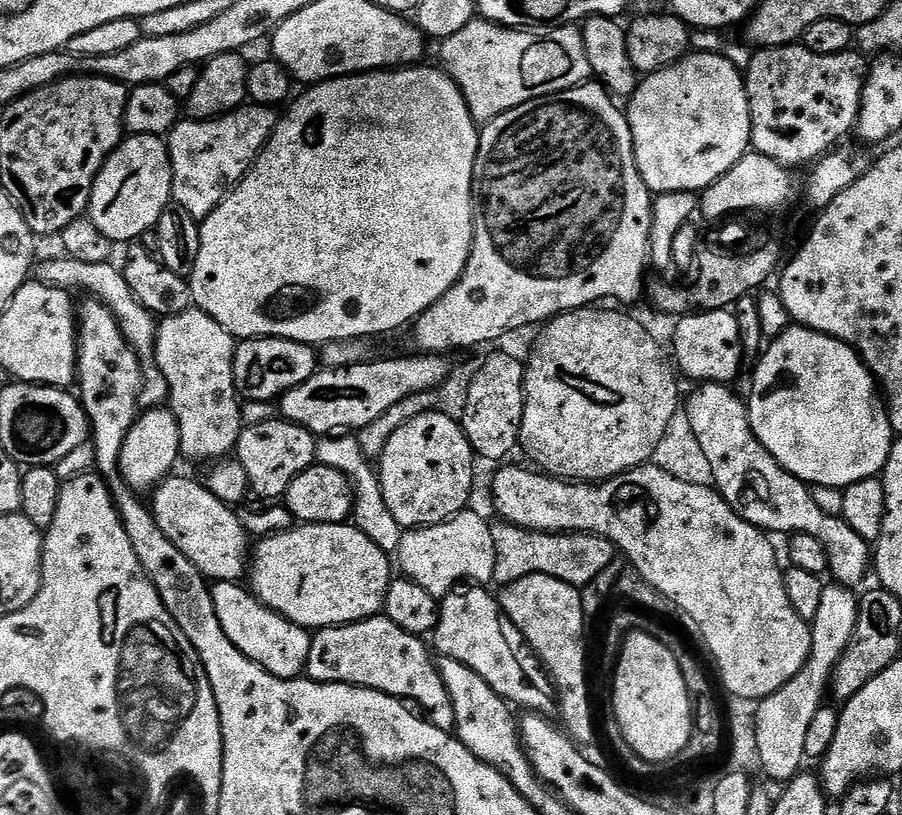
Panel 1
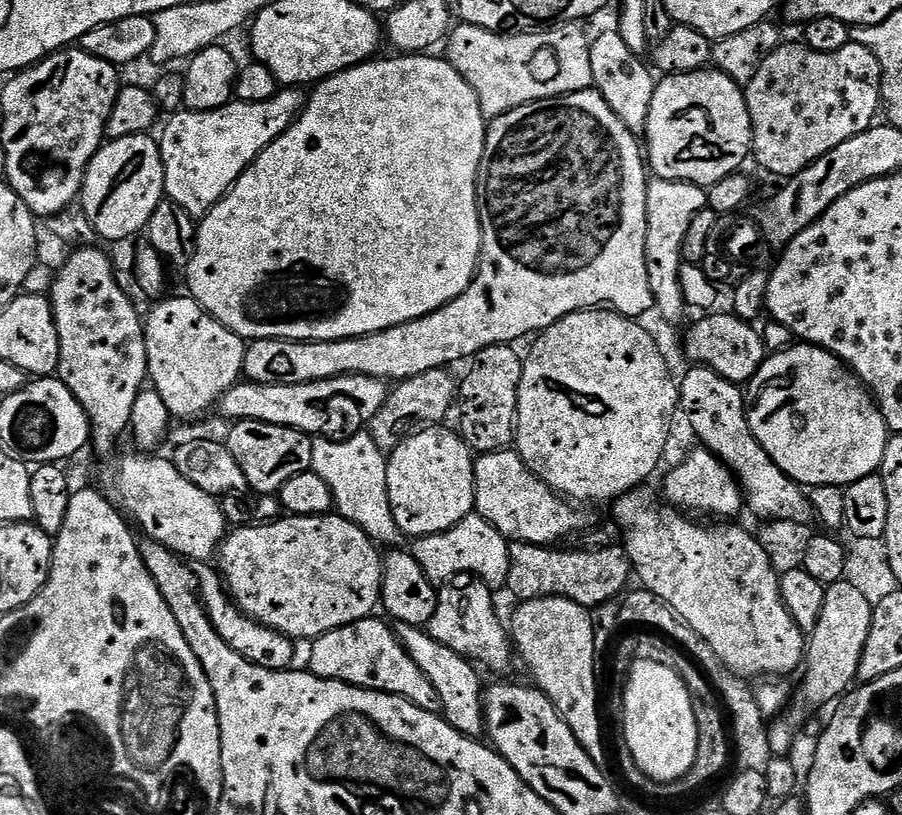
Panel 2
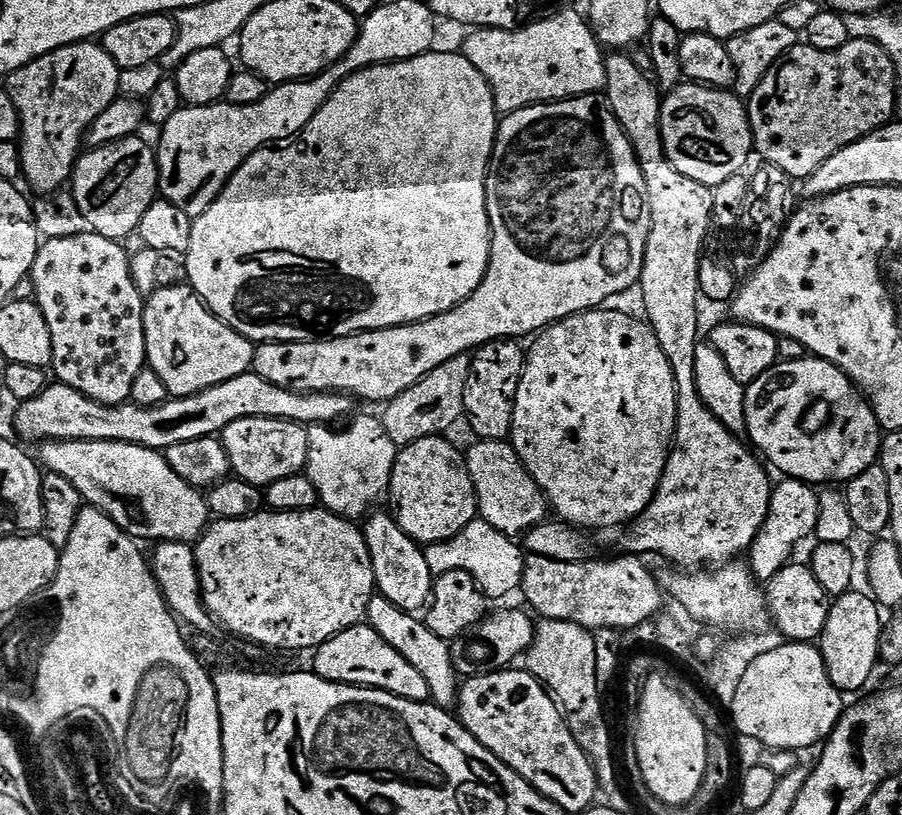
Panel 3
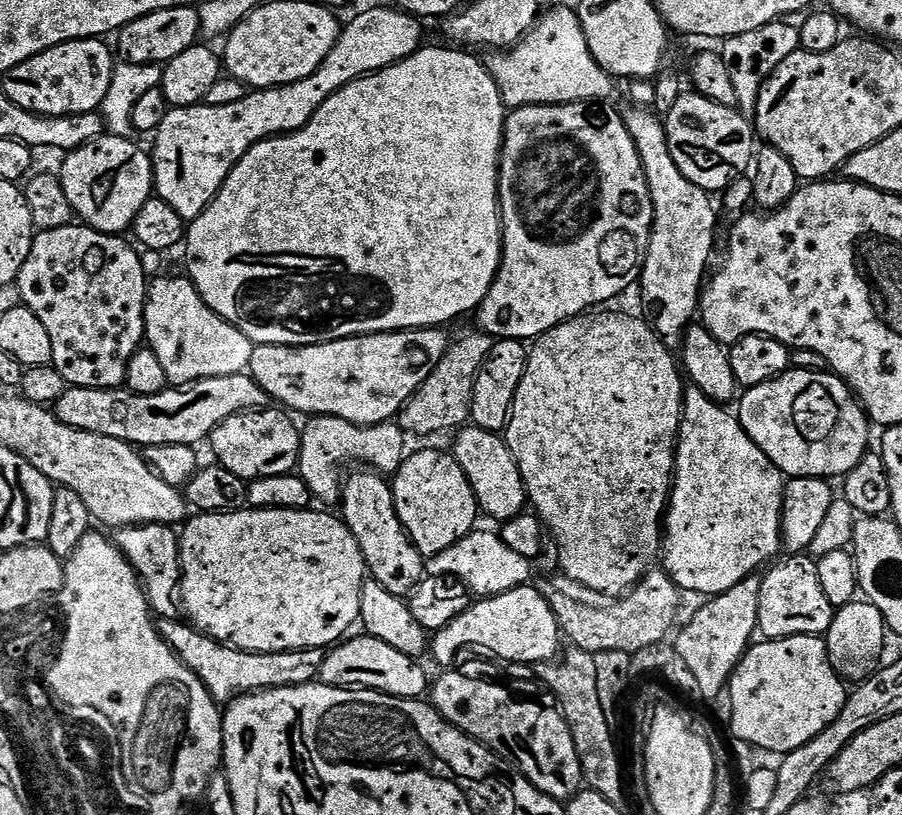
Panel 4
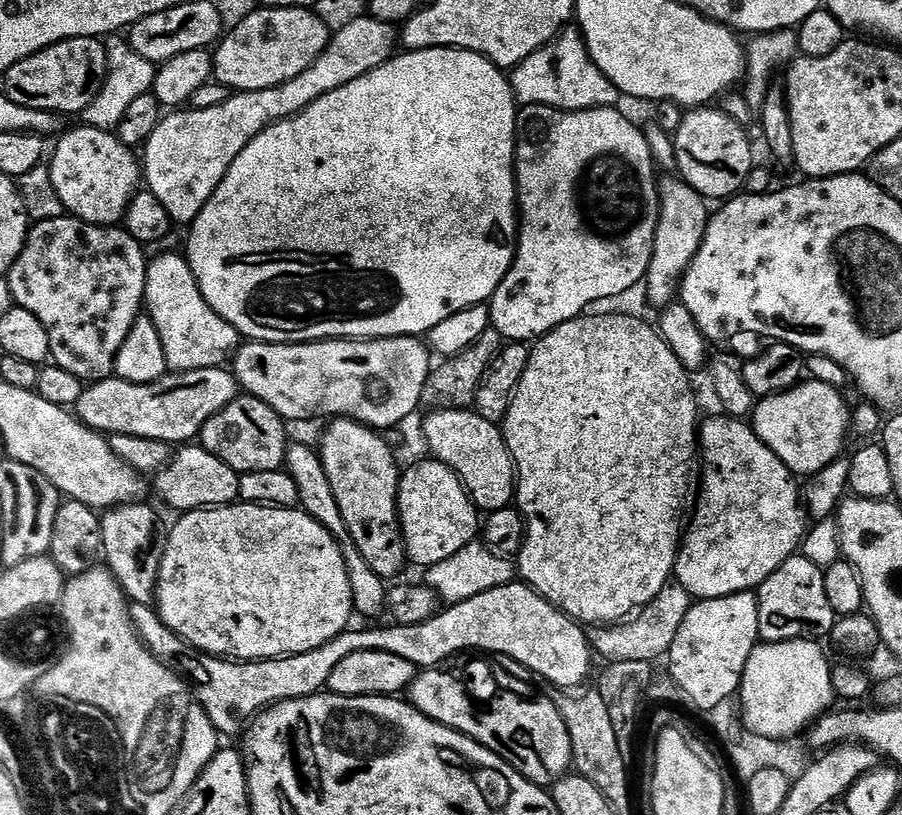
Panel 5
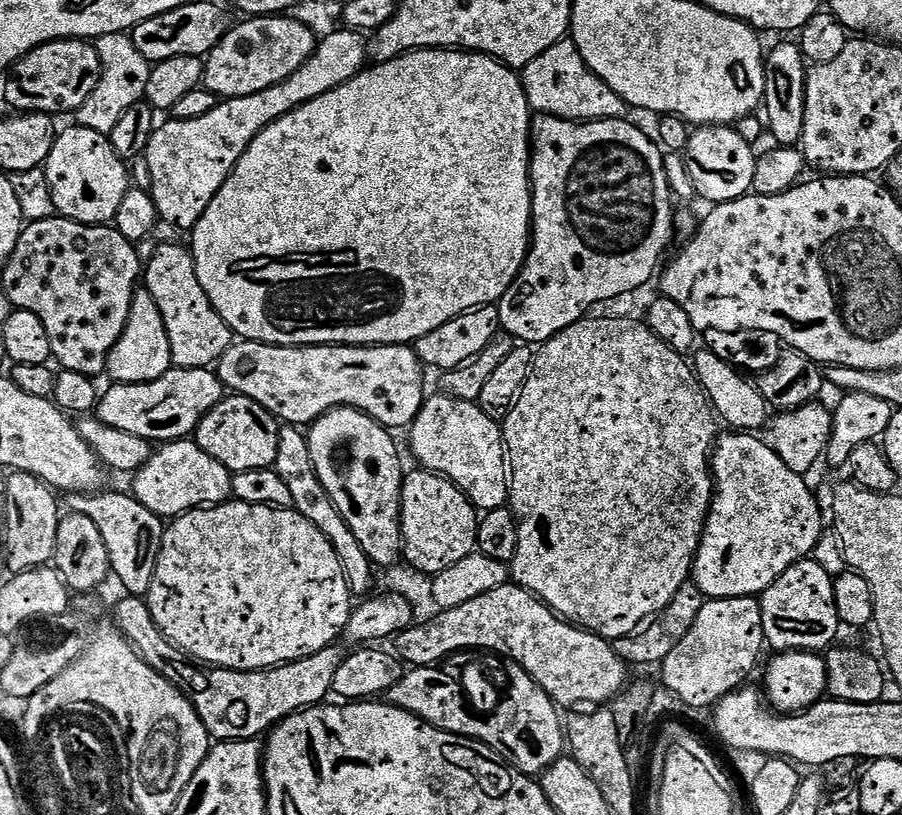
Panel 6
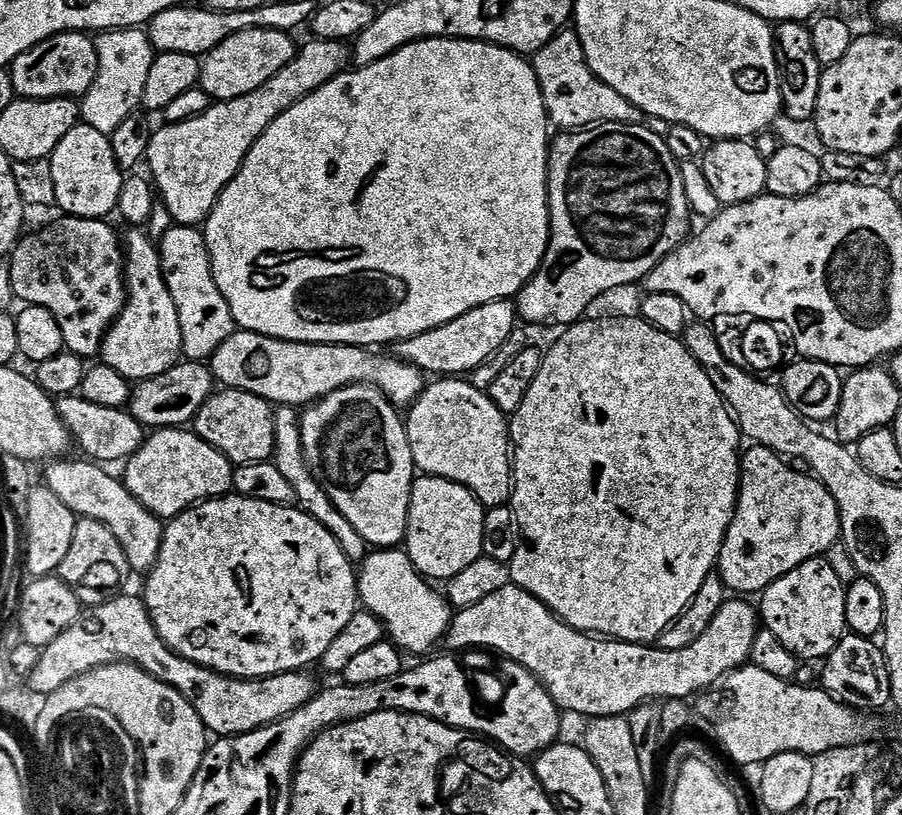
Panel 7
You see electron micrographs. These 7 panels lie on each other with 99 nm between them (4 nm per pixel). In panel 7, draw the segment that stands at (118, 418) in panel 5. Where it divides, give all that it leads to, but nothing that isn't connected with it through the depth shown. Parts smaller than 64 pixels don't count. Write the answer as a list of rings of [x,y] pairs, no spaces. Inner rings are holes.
[[[176,362],[165,367],[159,374],[153,374],[148,379],[139,381],[131,389],[131,419],[148,430],[187,425],[187,420],[189,423],[195,417],[197,410],[206,403],[208,397],[213,395],[212,384],[214,385],[214,377],[203,363]]]

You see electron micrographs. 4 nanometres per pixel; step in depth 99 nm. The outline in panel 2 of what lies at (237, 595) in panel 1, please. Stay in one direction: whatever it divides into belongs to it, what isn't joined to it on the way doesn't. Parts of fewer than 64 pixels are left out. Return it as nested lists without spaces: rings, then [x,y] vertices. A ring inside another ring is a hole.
[[[197,563],[194,571],[197,580],[200,581],[200,601],[204,603],[204,608],[208,611],[210,622],[214,622],[214,630],[222,634],[230,650],[242,654],[242,658],[266,670],[283,672],[293,667],[292,659],[296,656],[297,645],[291,636],[283,636],[281,632],[275,632],[273,628],[268,628],[265,624],[259,624],[257,620],[246,616],[232,599],[219,571],[211,563]]]

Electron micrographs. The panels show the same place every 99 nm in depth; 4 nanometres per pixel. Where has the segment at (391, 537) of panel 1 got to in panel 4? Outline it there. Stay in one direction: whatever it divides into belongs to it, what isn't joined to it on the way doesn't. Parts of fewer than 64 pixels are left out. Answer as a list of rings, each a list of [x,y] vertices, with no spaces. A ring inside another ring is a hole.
[[[314,416],[307,421],[308,425],[303,425],[300,434],[300,463],[298,465],[298,474],[310,486],[313,497],[320,500],[321,505],[332,506],[328,504],[339,505],[342,500],[342,477],[345,475],[344,467],[347,464],[360,464],[356,466],[367,466],[380,474],[394,474],[402,466],[406,455],[404,449],[404,440],[406,434],[400,429],[399,423],[389,422],[386,424],[355,424],[346,422],[337,416]]]

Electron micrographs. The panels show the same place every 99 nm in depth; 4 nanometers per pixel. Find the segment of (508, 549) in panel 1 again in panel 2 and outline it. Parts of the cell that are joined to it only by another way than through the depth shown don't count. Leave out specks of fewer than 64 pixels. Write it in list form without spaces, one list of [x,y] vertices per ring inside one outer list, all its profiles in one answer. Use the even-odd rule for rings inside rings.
[[[518,543],[509,547],[510,570],[506,588],[517,596],[517,601],[561,596],[591,610],[619,597],[629,587],[628,579],[633,579],[632,562],[623,547],[594,548],[580,552],[559,552],[558,549],[556,546]]]

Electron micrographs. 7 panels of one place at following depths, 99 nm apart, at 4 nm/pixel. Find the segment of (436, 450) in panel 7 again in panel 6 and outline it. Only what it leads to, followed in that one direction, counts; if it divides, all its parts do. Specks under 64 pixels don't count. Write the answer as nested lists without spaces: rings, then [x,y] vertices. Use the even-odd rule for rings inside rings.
[[[447,394],[429,395],[420,413],[410,425],[412,452],[421,469],[439,472],[440,475],[457,484],[461,492],[472,502],[473,508],[481,513],[505,507],[510,500],[510,461],[506,455],[504,429],[483,412],[479,403],[471,400],[456,400]]]

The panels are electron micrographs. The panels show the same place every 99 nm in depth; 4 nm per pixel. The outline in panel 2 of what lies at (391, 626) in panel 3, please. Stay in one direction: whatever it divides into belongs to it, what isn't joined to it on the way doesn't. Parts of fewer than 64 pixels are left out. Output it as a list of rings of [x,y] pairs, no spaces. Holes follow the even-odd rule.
[[[396,624],[394,628],[400,645],[414,658],[418,670],[430,678],[430,686],[438,690],[440,699],[440,712],[454,730],[458,730],[464,736],[480,738],[485,735],[484,722],[484,693],[485,685],[480,685],[480,676],[477,665],[466,656],[460,656],[450,646],[442,646],[442,642],[430,635],[424,628],[415,628],[409,624]]]

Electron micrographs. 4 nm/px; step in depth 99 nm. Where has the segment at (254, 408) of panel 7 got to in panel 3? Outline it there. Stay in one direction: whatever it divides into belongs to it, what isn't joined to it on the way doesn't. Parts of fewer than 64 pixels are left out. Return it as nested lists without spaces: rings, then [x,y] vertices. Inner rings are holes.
[[[242,418],[238,422],[230,422],[230,426],[224,428],[222,443],[228,455],[229,469],[247,484],[267,486],[282,478],[299,476],[305,471],[308,463],[308,428],[303,424],[295,424],[293,420]]]

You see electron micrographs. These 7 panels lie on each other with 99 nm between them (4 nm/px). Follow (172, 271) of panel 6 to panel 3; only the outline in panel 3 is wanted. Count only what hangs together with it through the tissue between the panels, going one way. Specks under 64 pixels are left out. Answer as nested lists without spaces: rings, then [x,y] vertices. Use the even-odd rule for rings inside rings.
[[[163,285],[147,297],[143,312],[147,367],[166,386],[169,397],[193,396],[230,378],[238,378],[252,367],[255,343],[221,322],[205,306],[191,285]]]

